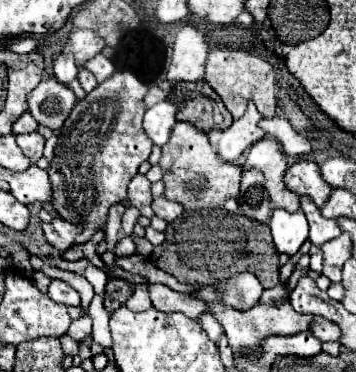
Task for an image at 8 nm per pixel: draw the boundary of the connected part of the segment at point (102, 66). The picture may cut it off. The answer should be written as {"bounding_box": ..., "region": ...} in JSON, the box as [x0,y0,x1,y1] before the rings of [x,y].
{"bounding_box":[82,54,114,82],"region":[[[98,54],[98,56],[94,56],[92,60],[86,60],[84,64],[82,64],[82,68],[86,68],[86,70],[90,70],[96,78],[98,78],[98,82],[102,82],[102,80],[106,80],[106,78],[110,78],[112,74],[114,74],[114,64],[106,58],[106,56],[102,56],[102,54]]]}

